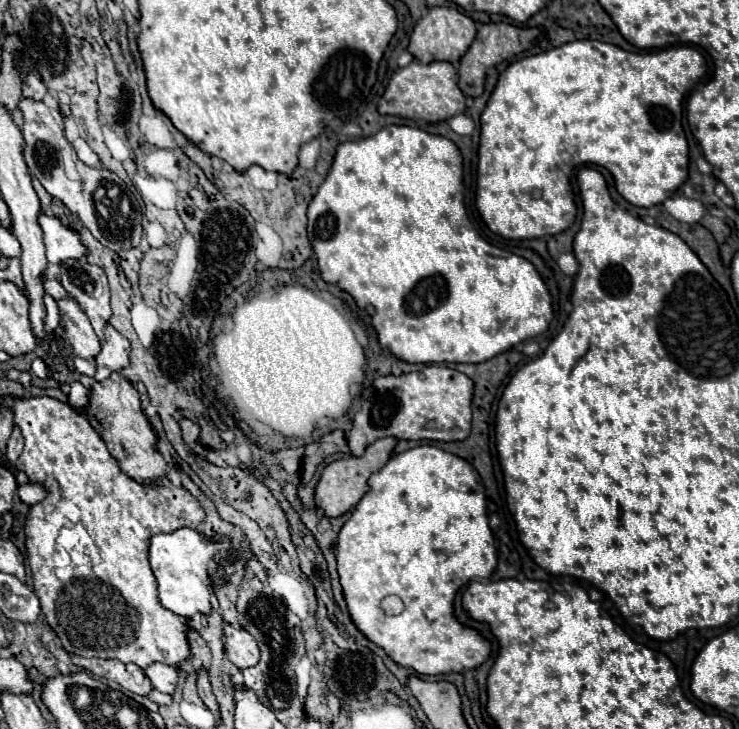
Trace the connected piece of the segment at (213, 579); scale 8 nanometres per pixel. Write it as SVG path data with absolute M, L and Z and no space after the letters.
M177 528L169 534L157 534L151 540L149 562L151 570L159 582L159 600L165 608L179 616L211 614L213 588L221 586L225 580L217 574L219 564L233 562L233 556L241 556L229 538L205 538L193 528Z

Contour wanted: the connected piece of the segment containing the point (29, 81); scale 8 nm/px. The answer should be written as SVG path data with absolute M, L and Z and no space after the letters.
M29 74L29 76L25 78L25 82L23 82L23 96L41 102L41 100L45 98L45 94L47 94L47 88L45 88L45 84L41 82L41 78L39 78L37 74Z

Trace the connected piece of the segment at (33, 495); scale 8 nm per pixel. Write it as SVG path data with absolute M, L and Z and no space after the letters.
M25 484L25 486L19 486L19 496L23 502L27 504L35 504L35 502L41 502L45 498L45 490L43 486L39 484Z

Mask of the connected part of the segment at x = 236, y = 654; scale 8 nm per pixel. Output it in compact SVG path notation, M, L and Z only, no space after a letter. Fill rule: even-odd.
M225 624L225 654L237 668L251 668L259 662L259 646L243 628Z

